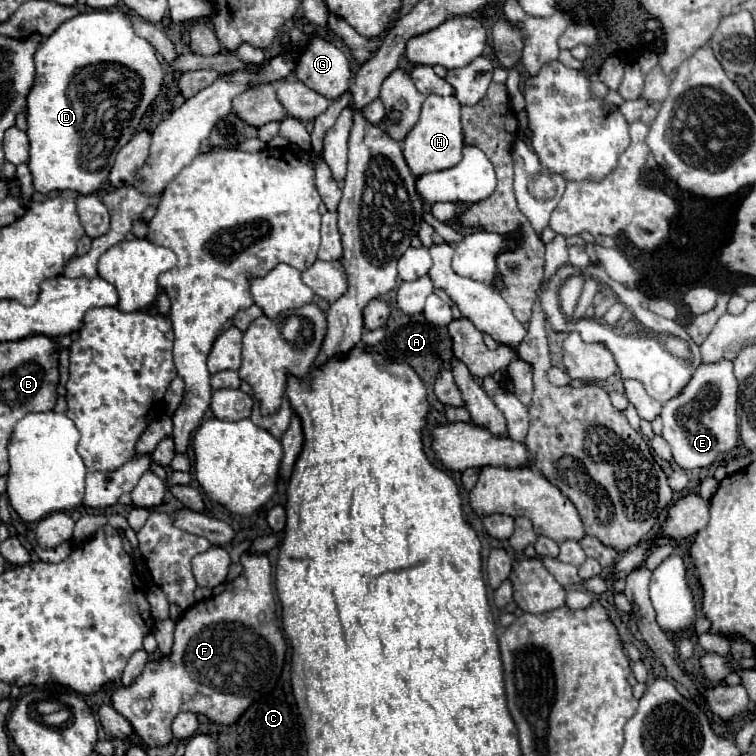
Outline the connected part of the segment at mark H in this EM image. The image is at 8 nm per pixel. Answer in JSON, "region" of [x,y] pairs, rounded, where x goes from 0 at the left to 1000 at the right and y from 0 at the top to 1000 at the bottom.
{"region":[[[569,124],[556,148],[556,159],[545,167],[545,172],[537,177],[532,198],[534,209],[550,235],[566,228],[579,228],[603,220],[611,212],[611,193],[614,193],[614,180],[611,180],[611,164],[608,164],[608,143],[611,138],[606,135],[603,127],[577,127]]]}

